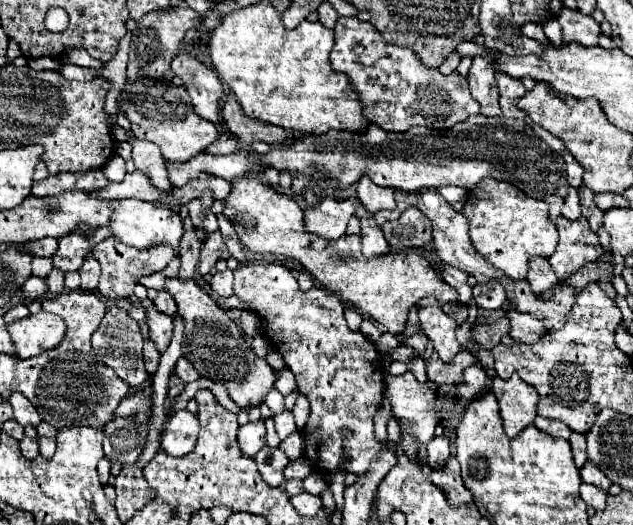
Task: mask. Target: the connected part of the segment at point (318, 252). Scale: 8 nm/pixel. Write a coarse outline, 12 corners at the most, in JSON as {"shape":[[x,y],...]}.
{"shape":[[257,177],[223,213],[251,253],[299,261],[321,287],[403,333],[427,295],[457,303],[425,257],[361,255],[359,235],[305,231]]}

